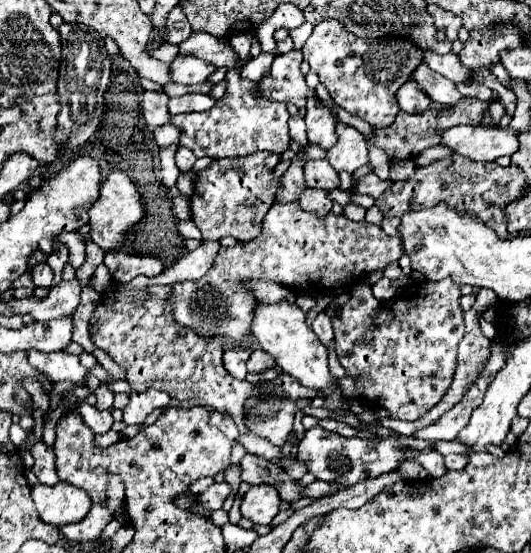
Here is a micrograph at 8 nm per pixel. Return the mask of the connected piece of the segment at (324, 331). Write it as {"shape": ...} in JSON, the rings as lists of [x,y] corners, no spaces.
{"shape":[[[318,313],[318,317],[314,319],[312,323],[312,331],[318,335],[318,339],[322,341],[322,345],[328,345],[330,339],[334,337],[334,331],[332,331],[332,321],[324,315],[324,313]]]}

